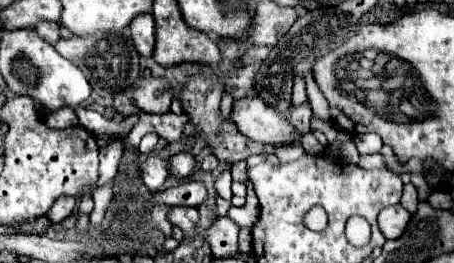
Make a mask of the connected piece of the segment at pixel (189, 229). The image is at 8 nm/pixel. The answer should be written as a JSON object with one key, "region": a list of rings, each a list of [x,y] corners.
{"region":[[[172,207],[168,213],[172,225],[178,225],[184,233],[184,239],[196,237],[196,225],[200,221],[200,213],[194,207]]]}

